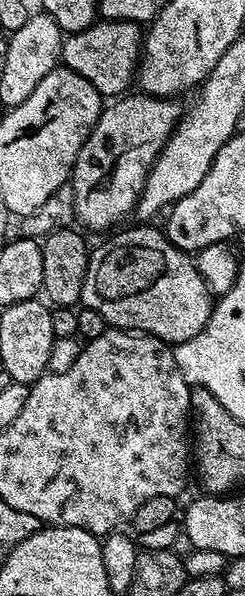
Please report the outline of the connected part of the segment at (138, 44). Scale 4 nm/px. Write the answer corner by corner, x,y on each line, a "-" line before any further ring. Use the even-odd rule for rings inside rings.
97,20
89,28
64,37
61,62
66,69
85,76
85,80
89,80
104,99
115,100
126,95
136,81
143,57
144,37
140,23

